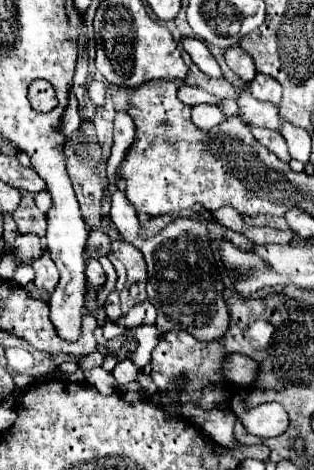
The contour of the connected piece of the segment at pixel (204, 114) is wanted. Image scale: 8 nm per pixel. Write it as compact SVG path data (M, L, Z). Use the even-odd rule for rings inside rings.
M196 104L192 108L192 122L200 128L200 130L210 130L216 124L220 124L220 120L224 120L224 114L218 106L214 104Z

